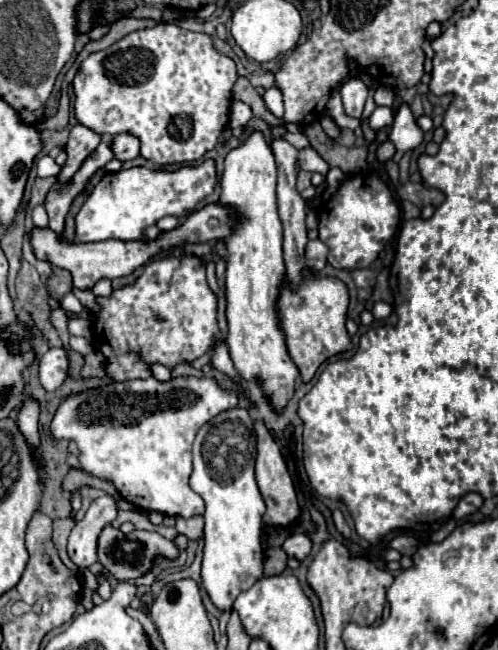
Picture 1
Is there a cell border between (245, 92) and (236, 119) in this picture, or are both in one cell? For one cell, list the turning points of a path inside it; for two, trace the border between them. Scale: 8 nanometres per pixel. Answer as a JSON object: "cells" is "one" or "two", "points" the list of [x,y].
{"cells":"two","points":[[233,99],[242,101],[243,103],[249,105],[249,107],[251,107],[252,109],[252,112],[254,113],[254,116]]}

